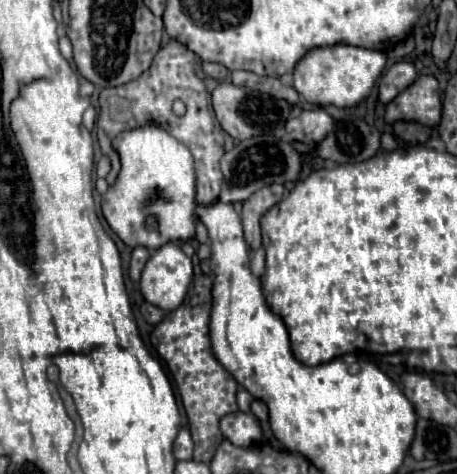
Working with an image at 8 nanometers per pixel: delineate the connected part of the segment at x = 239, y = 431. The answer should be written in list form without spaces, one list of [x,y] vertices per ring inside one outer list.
[[[231,412],[221,418],[223,436],[235,446],[253,446],[261,440],[259,422],[245,412]]]

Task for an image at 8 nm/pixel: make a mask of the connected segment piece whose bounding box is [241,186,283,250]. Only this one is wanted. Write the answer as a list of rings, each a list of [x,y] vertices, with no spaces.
[[[263,186],[259,188],[255,194],[251,194],[251,198],[247,198],[243,202],[243,232],[245,232],[245,240],[247,244],[257,250],[261,246],[261,228],[259,228],[259,220],[261,216],[273,206],[277,204],[283,196],[283,188],[281,186]]]

